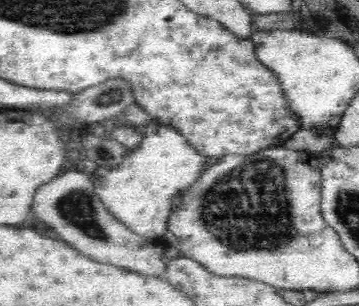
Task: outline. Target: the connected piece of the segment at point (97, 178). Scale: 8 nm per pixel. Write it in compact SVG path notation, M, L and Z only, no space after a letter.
M151 121L142 130L145 134L145 139L134 149L130 150L130 153L123 158L119 165L106 166L107 171L103 171L103 173L101 173L102 167L97 166L98 168L89 175L93 186L95 186L96 195L101 199L108 212L115 219L119 220L121 224L131 229L135 236L143 237L152 244L164 241L170 209L173 207L172 199L178 193L181 194L185 191L189 185L193 185L197 181L199 174L205 171L204 165L208 166L205 162L205 157L199 155L195 148L192 148L187 143L181 132L176 129Z

